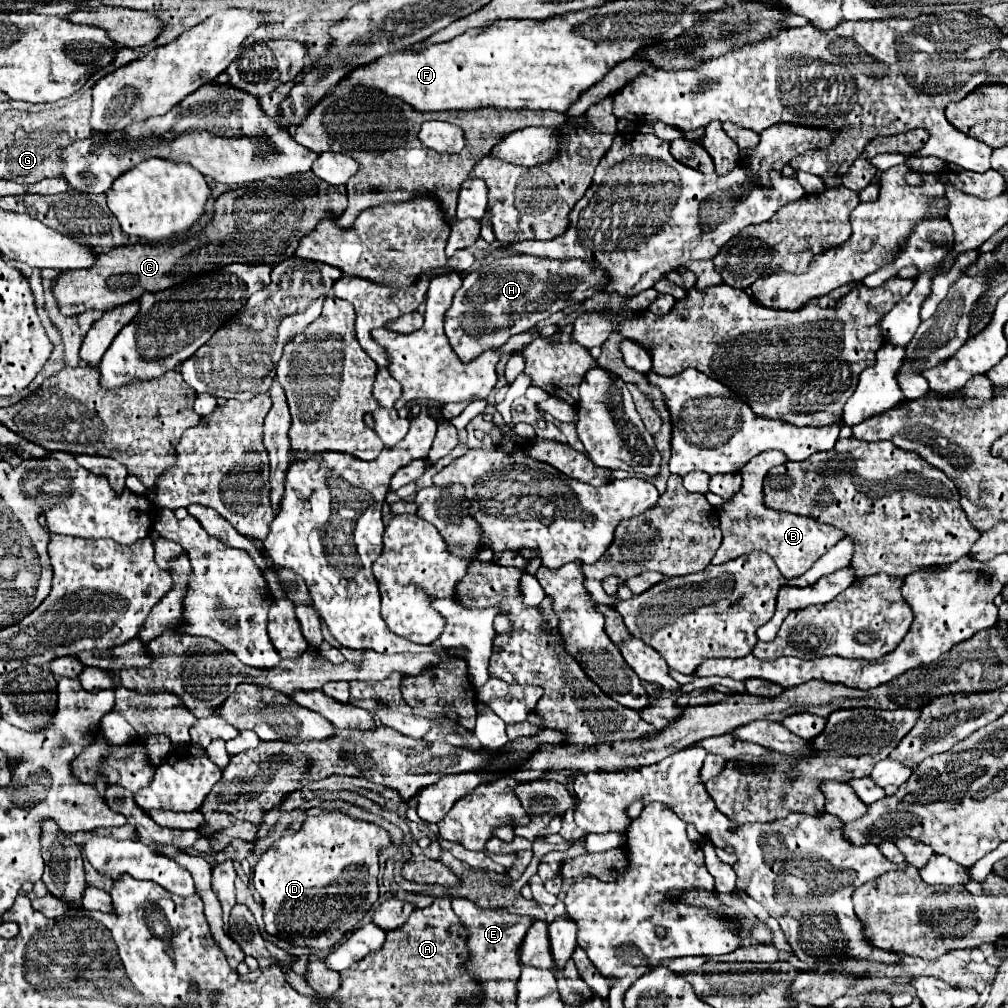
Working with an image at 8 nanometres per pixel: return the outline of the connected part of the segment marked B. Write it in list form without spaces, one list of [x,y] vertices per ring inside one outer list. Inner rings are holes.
[[[777,450],[761,452],[761,456],[755,456],[749,464],[743,468],[743,488],[735,494],[731,502],[725,502],[725,506],[719,510],[721,530],[723,530],[723,542],[719,550],[715,552],[711,564],[725,564],[729,560],[735,560],[737,556],[745,556],[751,550],[767,552],[773,562],[777,564],[779,572],[787,578],[799,578],[805,574],[831,546],[835,546],[839,540],[845,538],[845,534],[839,528],[833,528],[829,524],[821,524],[807,516],[787,514],[771,510],[763,504],[763,478],[765,472],[769,472],[773,466],[785,464],[787,456]]]

